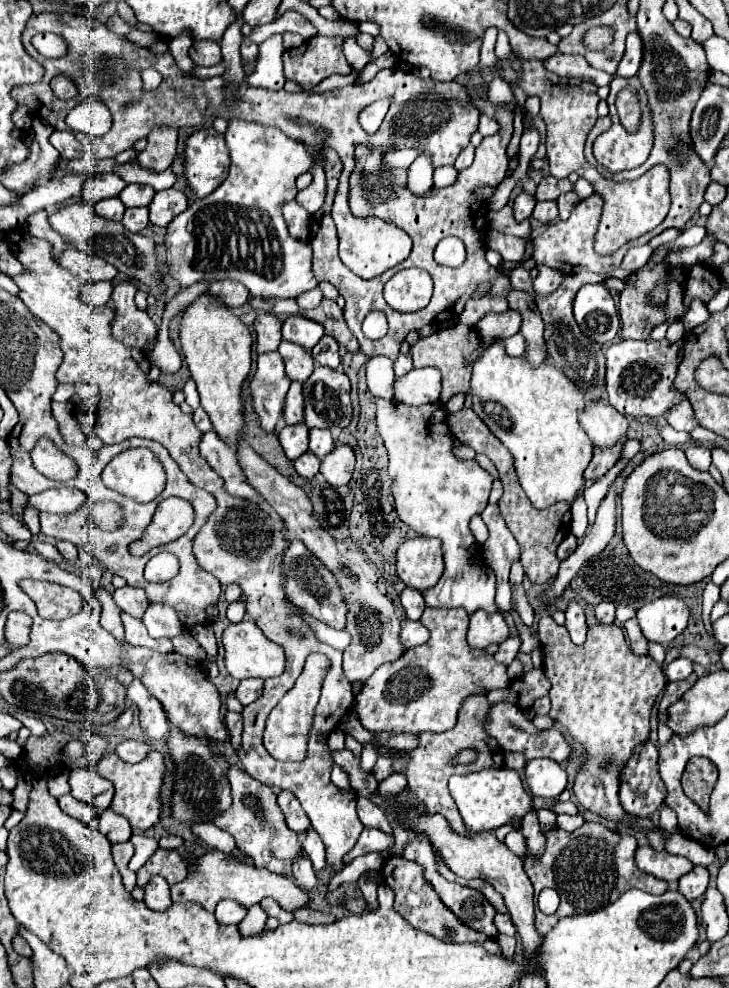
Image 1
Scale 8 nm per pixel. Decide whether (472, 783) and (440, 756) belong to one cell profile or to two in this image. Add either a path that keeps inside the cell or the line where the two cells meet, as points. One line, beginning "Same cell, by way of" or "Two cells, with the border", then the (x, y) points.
Two cells, with the border (470, 834), (464, 824), (464, 820), (462, 820), (457, 804), (450, 794), (449, 779), (453, 775), (471, 774), (486, 768), (505, 767)

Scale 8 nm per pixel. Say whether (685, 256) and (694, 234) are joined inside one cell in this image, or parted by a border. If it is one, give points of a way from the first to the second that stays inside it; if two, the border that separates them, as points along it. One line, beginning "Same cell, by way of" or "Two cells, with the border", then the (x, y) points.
Two cells, with the border (676, 249), (691, 248), (697, 246), (706, 237), (707, 233)

